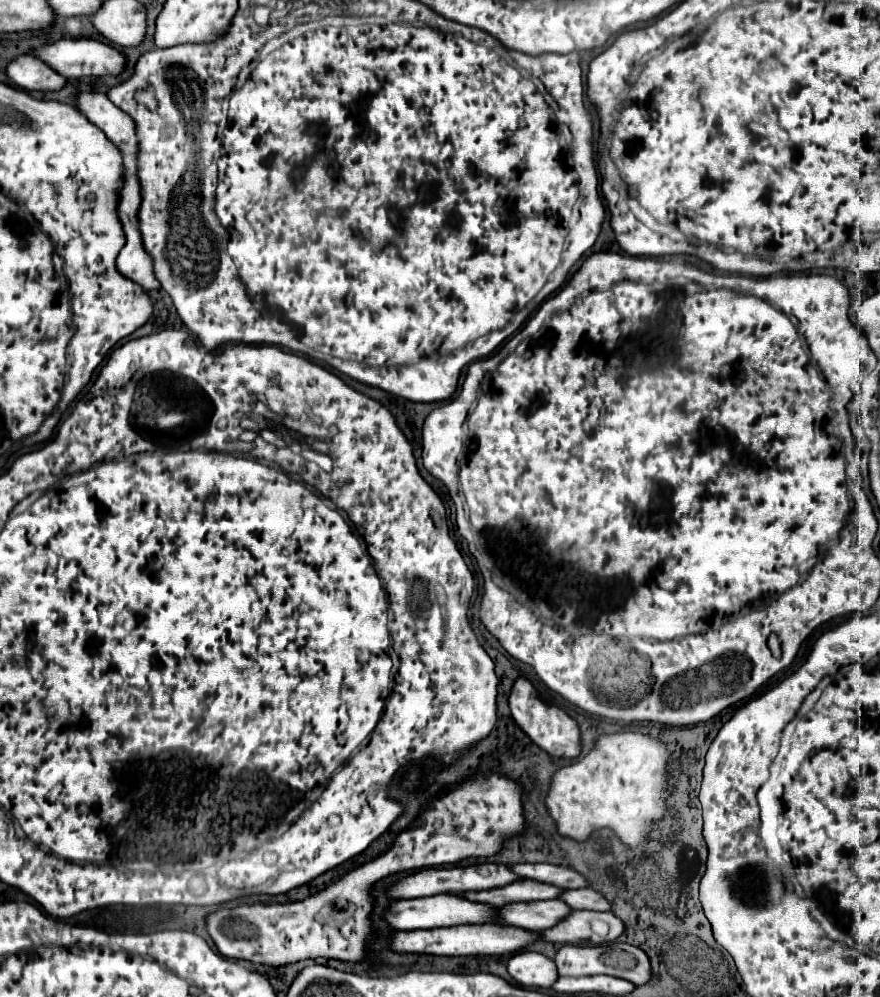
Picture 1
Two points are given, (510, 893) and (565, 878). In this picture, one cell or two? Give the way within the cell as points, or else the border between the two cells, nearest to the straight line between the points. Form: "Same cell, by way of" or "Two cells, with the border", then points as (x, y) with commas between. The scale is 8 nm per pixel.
Two cells, with the border (520, 878), (526, 880), (530, 879), (533, 881), (540, 881), (541, 883), (548, 883), (549, 885), (555, 885), (555, 887), (560, 887), (564, 890)

